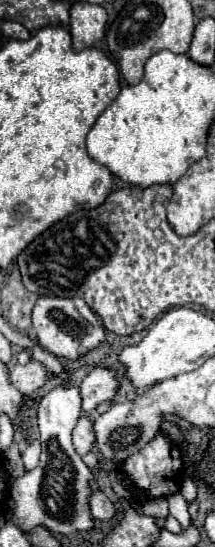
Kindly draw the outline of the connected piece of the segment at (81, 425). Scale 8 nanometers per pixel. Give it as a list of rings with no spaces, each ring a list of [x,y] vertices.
[[[82,416],[72,432],[72,440],[74,440],[74,448],[80,456],[88,454],[92,448],[94,448],[94,442],[96,442],[96,436],[94,436],[94,428],[92,428],[92,422]]]

